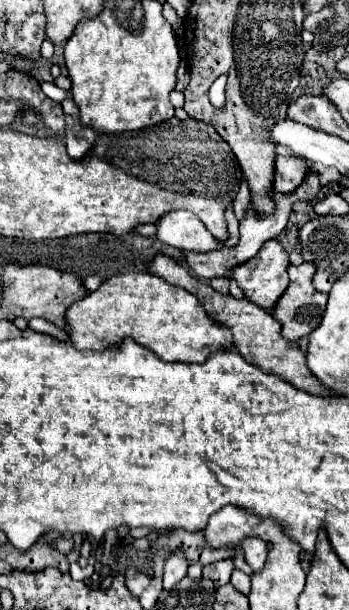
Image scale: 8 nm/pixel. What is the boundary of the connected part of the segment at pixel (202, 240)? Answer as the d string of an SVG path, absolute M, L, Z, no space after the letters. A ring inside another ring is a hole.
M186 210L168 212L160 218L158 238L174 248L192 250L192 252L212 252L220 248L220 242L206 230L206 226Z

